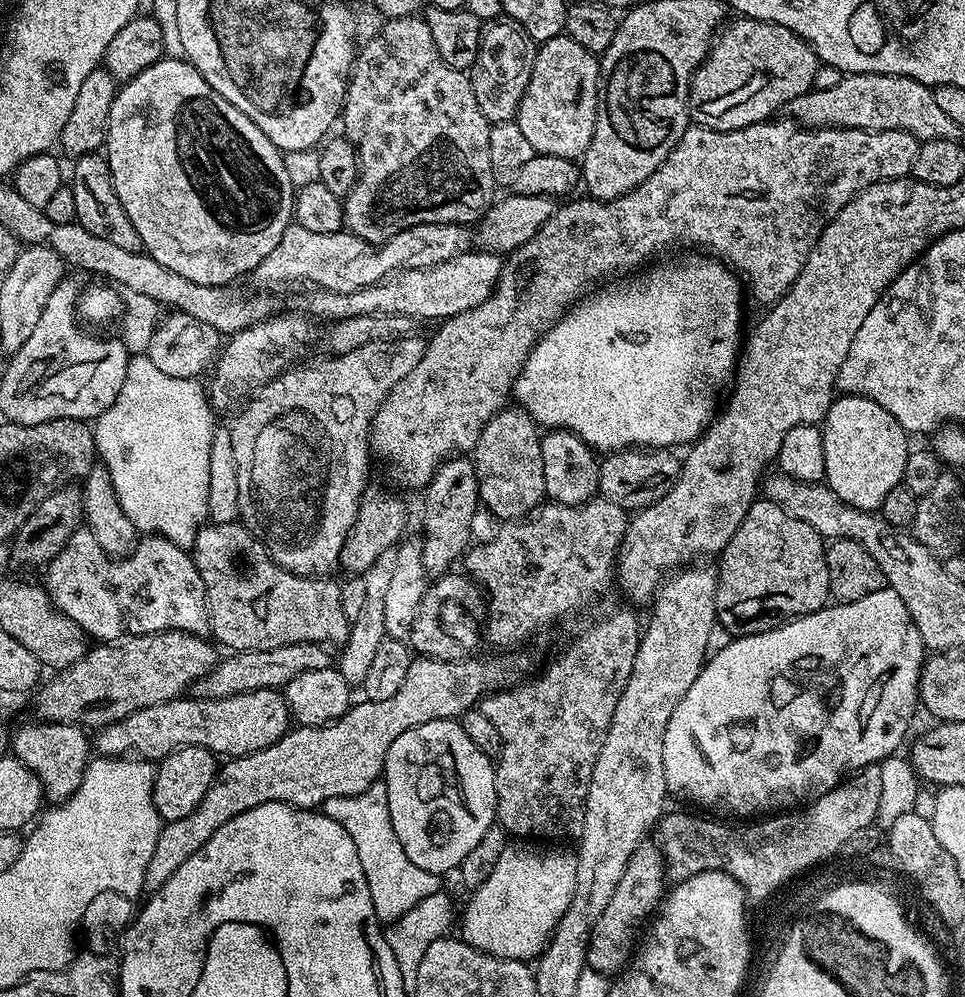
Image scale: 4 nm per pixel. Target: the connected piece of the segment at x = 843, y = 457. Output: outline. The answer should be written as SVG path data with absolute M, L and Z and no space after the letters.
M837 395L822 421L826 470L824 480L842 502L858 510L876 512L890 490L901 487L906 458L910 451L909 433L878 402L861 396Z

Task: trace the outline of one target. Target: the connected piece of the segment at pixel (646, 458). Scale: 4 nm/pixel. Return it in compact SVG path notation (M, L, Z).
M666 448L651 450L617 450L600 460L600 491L603 499L614 502L626 510L648 508L654 502L666 498L680 480L681 457Z

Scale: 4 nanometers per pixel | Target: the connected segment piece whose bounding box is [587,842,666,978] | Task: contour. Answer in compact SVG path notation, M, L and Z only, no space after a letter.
M655 842L638 845L626 866L626 874L622 874L622 882L618 882L618 890L614 890L614 898L610 898L606 910L602 910L602 918L598 918L598 926L594 926L590 934L587 967L609 978L628 967L638 944L636 935L639 934L644 919L646 924L666 895L664 884L666 885L666 869L660 845Z

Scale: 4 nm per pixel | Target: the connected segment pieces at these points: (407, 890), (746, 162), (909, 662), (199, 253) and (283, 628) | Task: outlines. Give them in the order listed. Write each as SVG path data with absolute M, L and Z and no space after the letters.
M383 779L374 781L369 788L362 790L362 794L330 798L322 806L322 811L334 818L334 822L338 822L338 826L342 826L354 841L358 862L362 862L362 874L366 874L366 886L370 886L374 914L381 925L393 924L418 902L441 891L441 877L437 873L422 870L406 858L406 850L402 850L398 834L394 834L394 822L390 822L390 802L386 802Z
M776 118L763 124L751 124L729 132L716 132L713 128L690 126L682 134L680 141L672 147L668 160L662 162L662 166L658 166L658 170L654 170L654 174L650 174L650 178L646 178L646 182L642 182L634 190L613 200L593 200L591 198L576 200L577 198L572 198L561 203L564 205L561 208L559 205L553 211L552 217L540 227L538 234L534 234L534 238L530 238L522 247L516 248L510 253L506 263L500 269L496 289L490 294L490 298L486 298L486 302L474 306L474 310L466 310L462 314L454 314L447 320L439 321L437 328L440 329L432 337L427 337L424 353L418 366L414 366L414 370L410 370L410 374L406 374L406 378L402 378L402 382L398 382L388 391L388 397L377 408L375 416L372 417L370 448L375 455L377 452L382 459L392 463L393 478L408 488L423 489L434 478L434 474L445 460L471 453L476 447L486 422L490 422L490 418L505 407L507 400L504 399L507 396L509 399L510 389L515 385L516 377L524 369L524 363L532 353L532 348L539 342L540 337L591 289L588 287L595 280L604 280L607 276L618 275L619 272L629 271L628 273L631 273L636 270L631 270L631 268L646 263L651 256L656 256L659 252L674 247L675 244L693 244L696 248L705 248L708 251L705 253L711 254L715 259L735 269L742 277L747 291L748 288L752 291L752 296L758 303L764 304L763 306L777 304L798 278L802 266L806 266L806 258L810 258L810 250L814 250L822 230L826 230L826 226L836 217L838 210L842 210L842 206L846 206L846 202L853 200L859 192L866 190L871 184L907 177L911 173L921 146L921 141L911 136L909 132L902 130L867 132L857 128L805 128L791 118L780 119Z
M885 586L882 590L866 594L866 598L858 598L849 604L836 602L817 612L795 617L776 628L753 636L738 636L729 641L725 648L720 648L717 652L715 649L707 657L704 669L698 674L698 678L694 678L694 686L686 690L686 698L682 698L674 714L670 714L666 738L662 742L662 766L666 766L666 786L673 797L689 800L700 807L697 809L720 818L760 818L765 814L780 814L785 810L799 809L818 799L849 774L879 765L899 749L896 747L903 742L904 735L908 732L912 711L918 708L920 671L924 668L926 649L910 618L910 610L906 610L906 602L902 602L902 598L898 598L892 588Z
M165 58L159 60L154 66L150 66L146 70L142 70L142 74L132 77L131 80L119 85L116 97L114 98L114 106L110 106L110 126L108 127L108 139L106 141L106 159L110 166L110 174L114 182L114 190L118 194L118 202L122 202L122 206L126 210L126 214L130 214L130 222L134 222L134 230L138 230L138 238L142 245L143 251L150 257L154 258L154 262L162 262L162 266L166 266L166 270L174 270L174 274L182 274L182 278L190 278L190 282L198 282L206 286L228 286L239 276L255 273L257 266L264 261L266 254L270 254L270 250L274 250L274 246L278 246L278 241L282 239L282 234L288 228L289 224L294 220L294 185L290 182L290 174L286 174L286 166L284 165L284 153L274 146L274 142L270 142L270 138L266 138L266 134L262 134L262 130L258 130L258 126L254 126L254 122L250 122L250 118L246 118L246 114L242 114L242 110L238 110L230 102L226 102L226 98L222 98L222 94L218 94L218 90L214 90L210 86L210 82L206 82L206 78L202 78L202 74L193 64L188 63L184 58Z
M243 522L236 524L205 523L196 533L196 540L190 549L192 561L202 574L208 603L208 627L217 645L225 644L232 652L250 650L274 650L294 642L314 642L325 646L343 646L348 640L348 620L342 608L339 583L332 578L299 576L272 560L264 544Z

